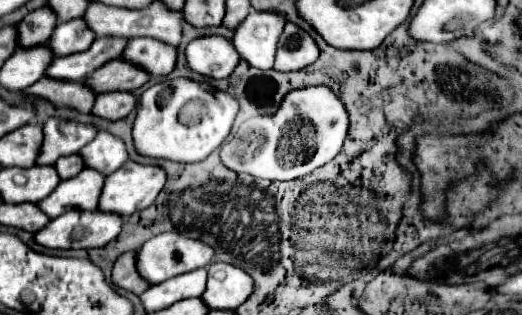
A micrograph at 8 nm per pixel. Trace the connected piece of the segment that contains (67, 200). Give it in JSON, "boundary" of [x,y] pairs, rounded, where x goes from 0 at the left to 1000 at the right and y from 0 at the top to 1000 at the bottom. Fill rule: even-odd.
{"boundary":[[[161,537],[138,568],[115,575],[111,594],[80,638],[73,638],[73,663],[84,670],[96,695],[126,676],[126,670],[184,670],[188,625],[199,594],[199,556],[176,537]]]}

